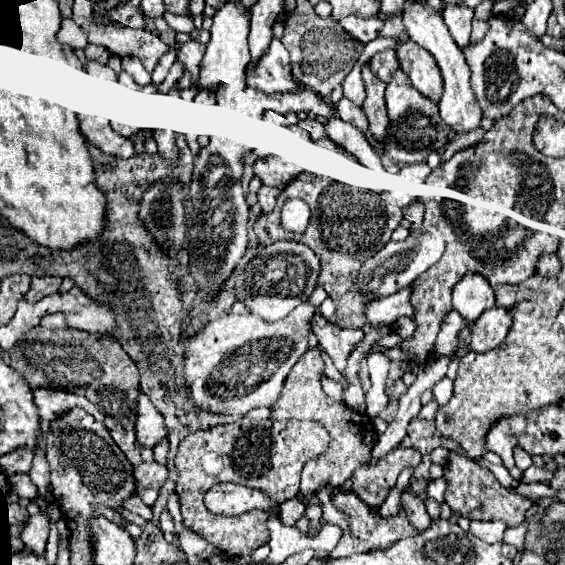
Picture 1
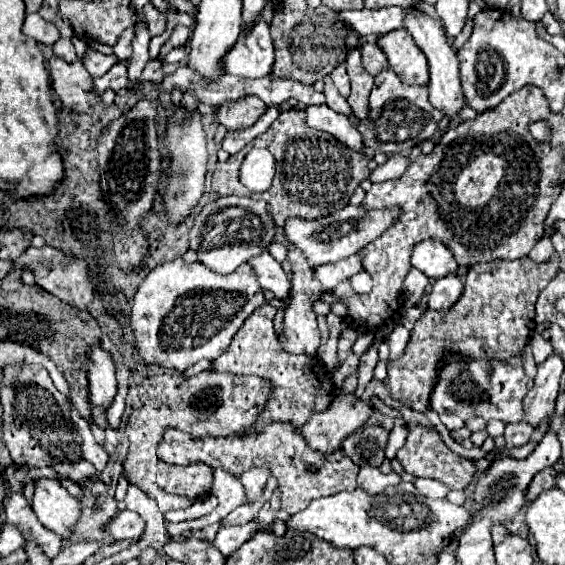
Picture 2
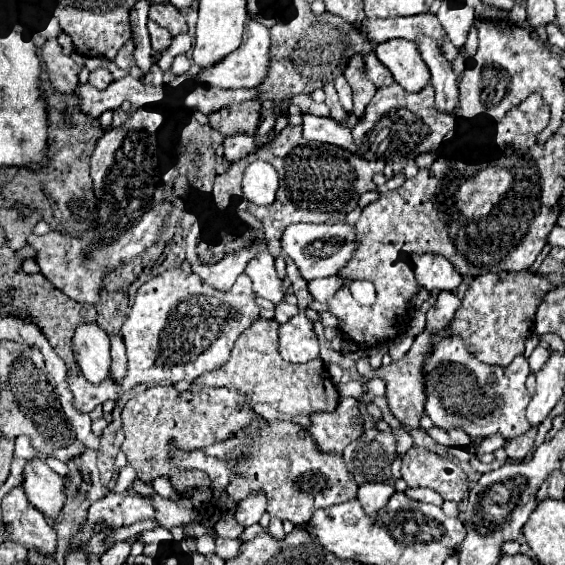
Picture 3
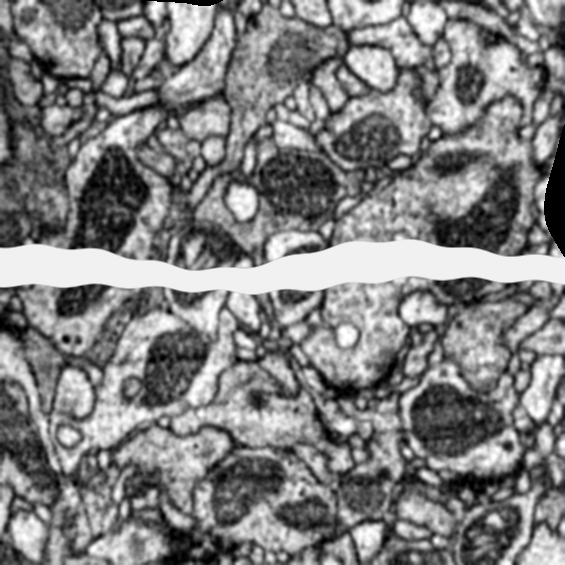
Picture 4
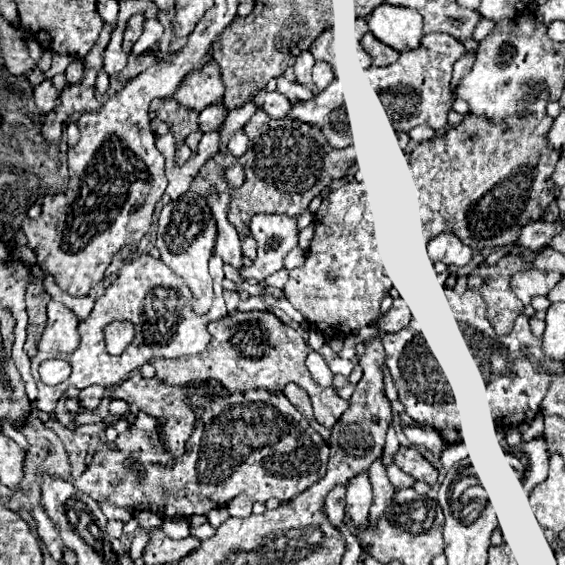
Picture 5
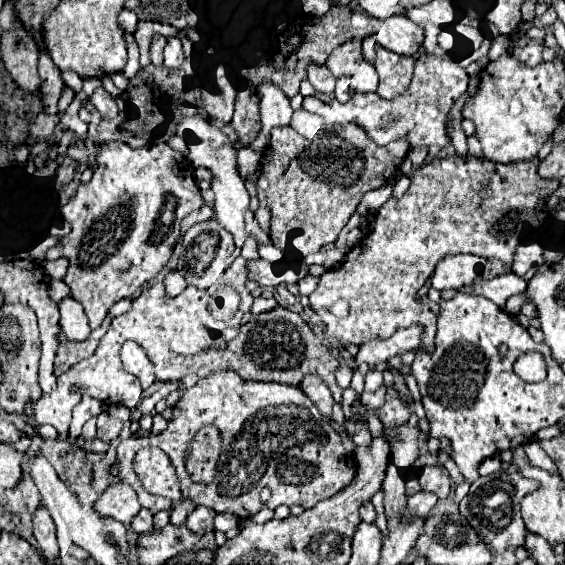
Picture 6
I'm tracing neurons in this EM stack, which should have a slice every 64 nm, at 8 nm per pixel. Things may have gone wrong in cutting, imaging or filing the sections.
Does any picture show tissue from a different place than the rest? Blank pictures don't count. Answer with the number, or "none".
none

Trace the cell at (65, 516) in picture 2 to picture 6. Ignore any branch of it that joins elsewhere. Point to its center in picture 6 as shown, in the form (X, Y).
(1, 463)

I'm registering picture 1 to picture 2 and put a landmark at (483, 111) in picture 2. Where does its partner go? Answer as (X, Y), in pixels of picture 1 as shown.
(495, 121)

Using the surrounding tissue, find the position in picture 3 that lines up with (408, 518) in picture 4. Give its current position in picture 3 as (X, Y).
(414, 483)

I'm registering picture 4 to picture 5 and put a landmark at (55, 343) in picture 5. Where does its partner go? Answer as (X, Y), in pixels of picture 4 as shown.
(70, 402)

